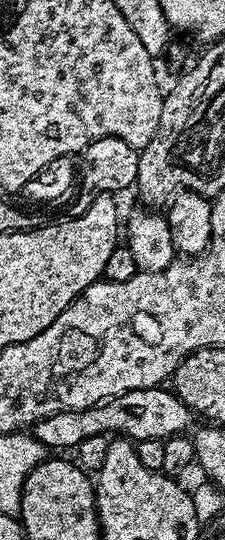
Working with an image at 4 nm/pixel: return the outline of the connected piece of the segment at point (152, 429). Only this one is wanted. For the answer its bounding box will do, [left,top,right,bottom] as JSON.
[44,386,191,449]

